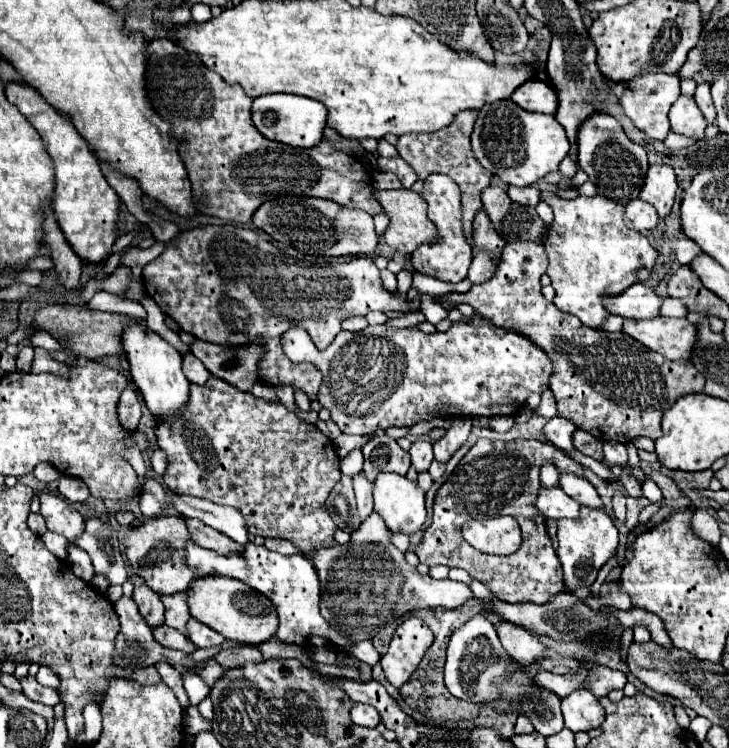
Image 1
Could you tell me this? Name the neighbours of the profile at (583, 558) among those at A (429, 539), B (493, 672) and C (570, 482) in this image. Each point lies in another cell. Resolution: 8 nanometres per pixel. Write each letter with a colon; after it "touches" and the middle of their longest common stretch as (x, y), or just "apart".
A: touches (561, 569)
B: apart
C: touches (591, 507)

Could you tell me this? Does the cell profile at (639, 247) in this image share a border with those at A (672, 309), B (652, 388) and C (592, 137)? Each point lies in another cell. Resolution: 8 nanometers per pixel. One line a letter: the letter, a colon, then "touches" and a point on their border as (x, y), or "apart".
A: apart
B: touches (575, 316)
C: touches (611, 199)

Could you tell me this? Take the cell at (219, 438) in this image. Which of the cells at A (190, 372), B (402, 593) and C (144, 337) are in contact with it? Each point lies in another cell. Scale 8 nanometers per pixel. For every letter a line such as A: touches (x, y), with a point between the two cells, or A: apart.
A: touches (201, 384)
B: touches (321, 548)
C: touches (181, 410)

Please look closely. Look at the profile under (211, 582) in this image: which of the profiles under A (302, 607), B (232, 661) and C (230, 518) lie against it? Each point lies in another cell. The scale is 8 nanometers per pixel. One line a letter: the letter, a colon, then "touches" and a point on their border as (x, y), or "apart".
A: touches (253, 589)
B: touches (250, 644)
C: apart

